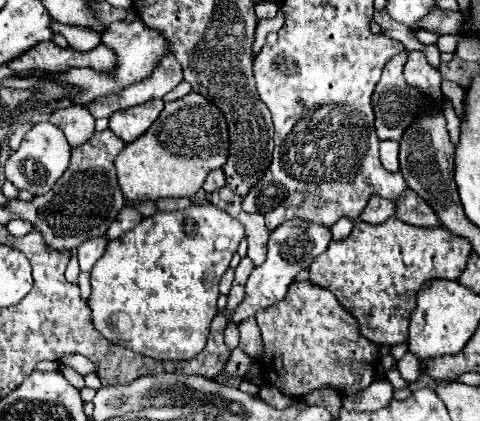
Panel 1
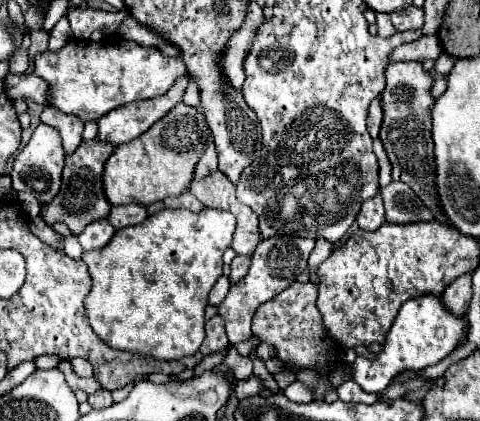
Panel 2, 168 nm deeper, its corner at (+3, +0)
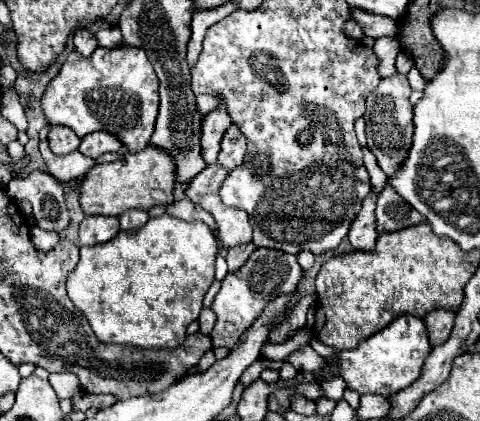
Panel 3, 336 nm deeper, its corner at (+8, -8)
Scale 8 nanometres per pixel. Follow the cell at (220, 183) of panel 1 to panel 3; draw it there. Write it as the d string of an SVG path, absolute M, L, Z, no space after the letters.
M216 96L216 100L220 102L220 106L212 112L208 112L206 116L202 116L202 124L200 124L200 146L202 146L202 160L206 164L214 164L216 156L220 152L220 140L224 136L224 132L228 130L228 126L232 124L226 104L220 96Z

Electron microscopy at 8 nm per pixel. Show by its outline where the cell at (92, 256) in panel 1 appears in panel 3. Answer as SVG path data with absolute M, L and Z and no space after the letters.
M86 216L80 222L82 246L96 246L112 240L118 234L118 218L114 216Z

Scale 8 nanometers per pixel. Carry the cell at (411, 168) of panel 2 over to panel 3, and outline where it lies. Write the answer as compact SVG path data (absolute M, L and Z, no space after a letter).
M394 74L390 78L382 78L378 88L368 96L366 100L366 136L368 136L368 148L376 156L380 168L386 172L388 178L396 176L404 160L408 158L408 152L412 148L414 138L414 108L410 104L412 88L408 84L406 74Z

